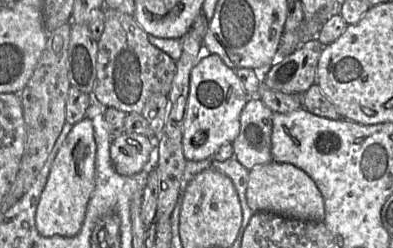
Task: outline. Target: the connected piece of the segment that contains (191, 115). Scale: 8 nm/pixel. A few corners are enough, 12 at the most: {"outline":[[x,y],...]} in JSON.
{"outline":[[203,52],[190,73],[186,160],[236,139],[249,95],[233,69]]}

